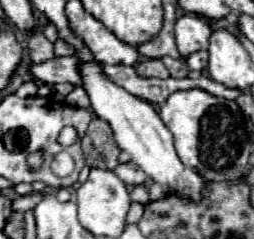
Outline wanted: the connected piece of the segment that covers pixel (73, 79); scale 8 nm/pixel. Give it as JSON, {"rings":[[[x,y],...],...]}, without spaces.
{"rings":[[[54,57],[46,63],[30,67],[36,81],[56,85],[56,83],[72,83],[74,87],[82,85],[80,59],[74,57]]]}

